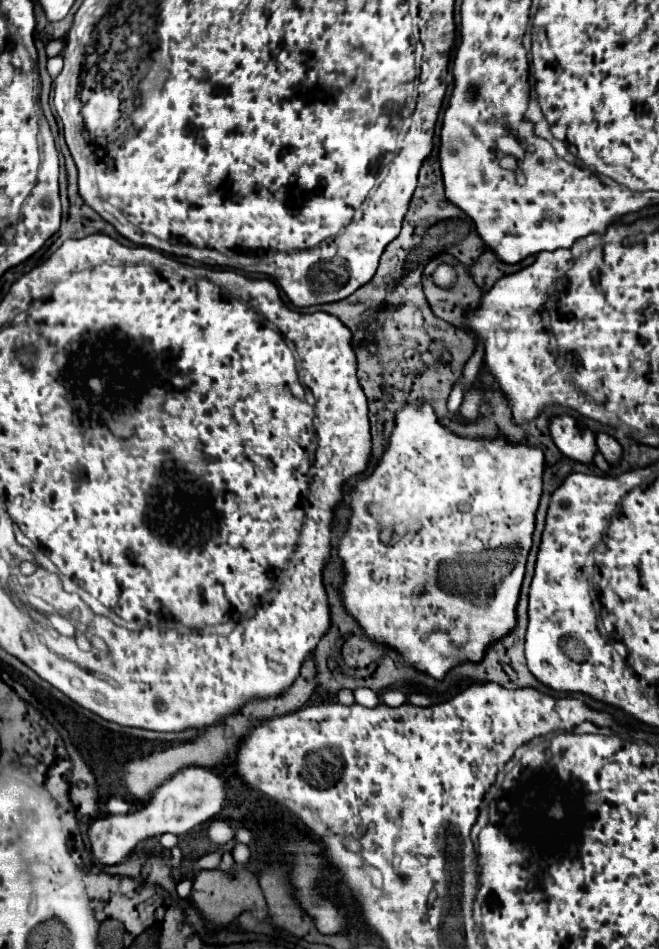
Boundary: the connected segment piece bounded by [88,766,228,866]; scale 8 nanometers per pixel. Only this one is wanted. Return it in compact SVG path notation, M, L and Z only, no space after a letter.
M196 766L180 770L178 774L174 774L170 780L166 780L162 786L158 786L152 792L144 808L130 810L126 814L110 814L98 820L98 830L88 830L94 862L100 866L120 864L124 858L132 856L138 842L146 838L162 836L166 832L180 836L190 832L198 824L214 820L224 808L226 790L228 790L226 780L212 770L196 768Z

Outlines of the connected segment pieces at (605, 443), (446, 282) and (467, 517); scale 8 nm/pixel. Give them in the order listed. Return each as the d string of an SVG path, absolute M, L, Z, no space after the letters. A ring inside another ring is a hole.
M598 432L598 434L596 434L596 444L598 444L598 450L602 452L602 456L604 456L610 464L614 464L614 462L620 460L620 456L622 456L622 446L616 442L616 438L612 438L612 436L606 434L606 432Z
M440 264L440 268L434 272L434 280L442 288L450 288L454 284L454 278L456 278L456 272L450 264Z
M426 400L398 408L392 436L374 472L350 490L350 518L336 548L342 560L342 604L364 630L364 636L376 644L398 650L404 654L400 656L404 664L434 680L444 680L454 666L464 662L480 662L494 642L508 636L516 628L516 606L526 572L526 558L532 548L534 514L542 496L544 464L542 448L512 444L500 434L492 440L456 436L438 420L432 404ZM378 496L388 498L390 506L428 510L426 523L418 525L419 532L414 534L380 532L376 522L370 520Z

